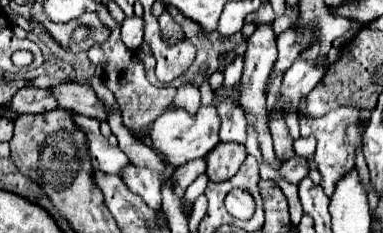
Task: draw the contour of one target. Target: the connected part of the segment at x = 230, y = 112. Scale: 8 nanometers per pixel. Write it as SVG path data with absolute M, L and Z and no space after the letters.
M226 101L226 105L222 105L220 109L222 115L222 127L220 127L220 141L222 143L246 143L246 115L242 109L230 105L230 101Z

